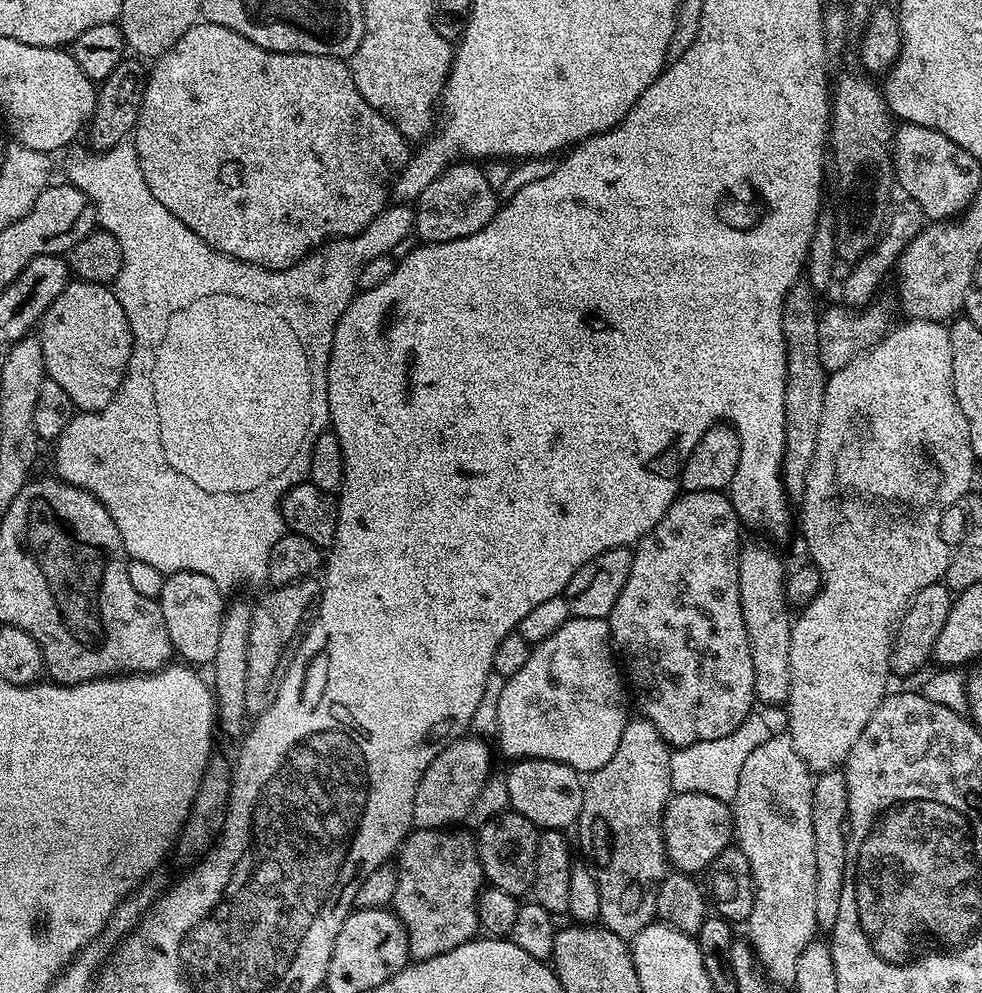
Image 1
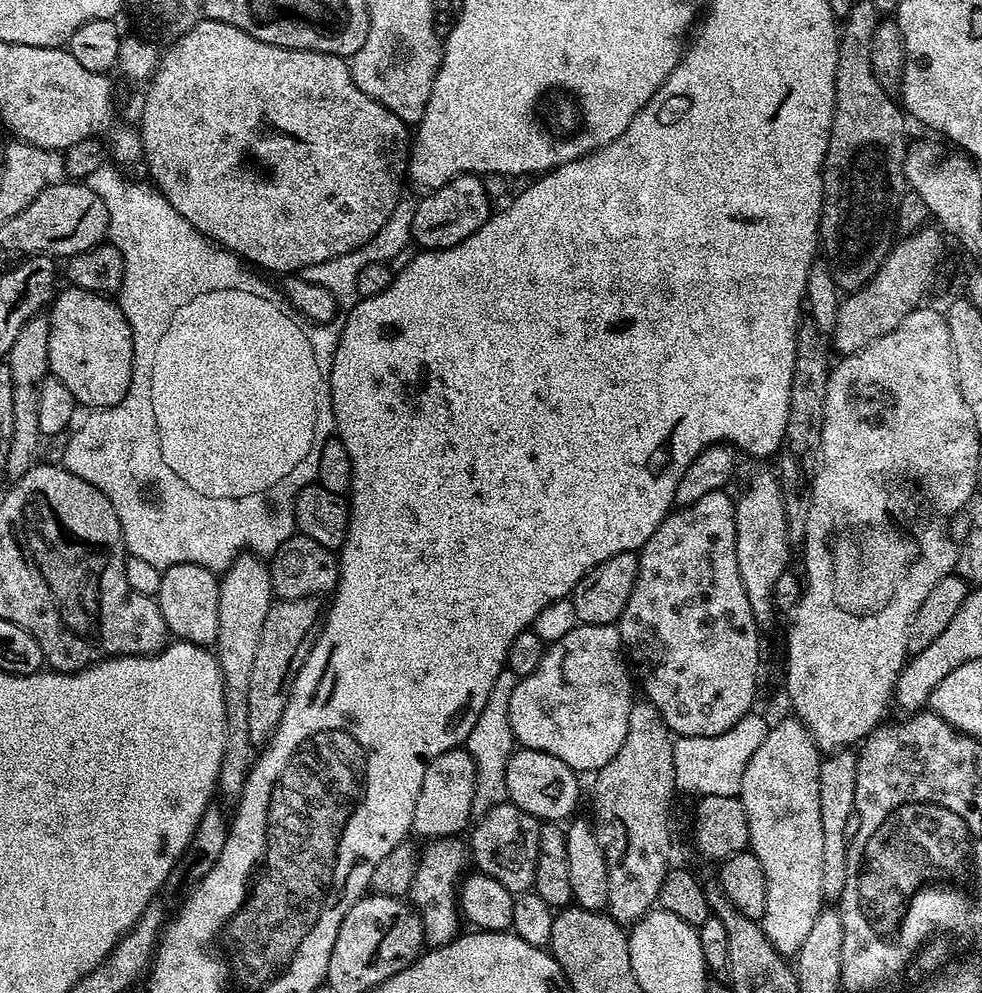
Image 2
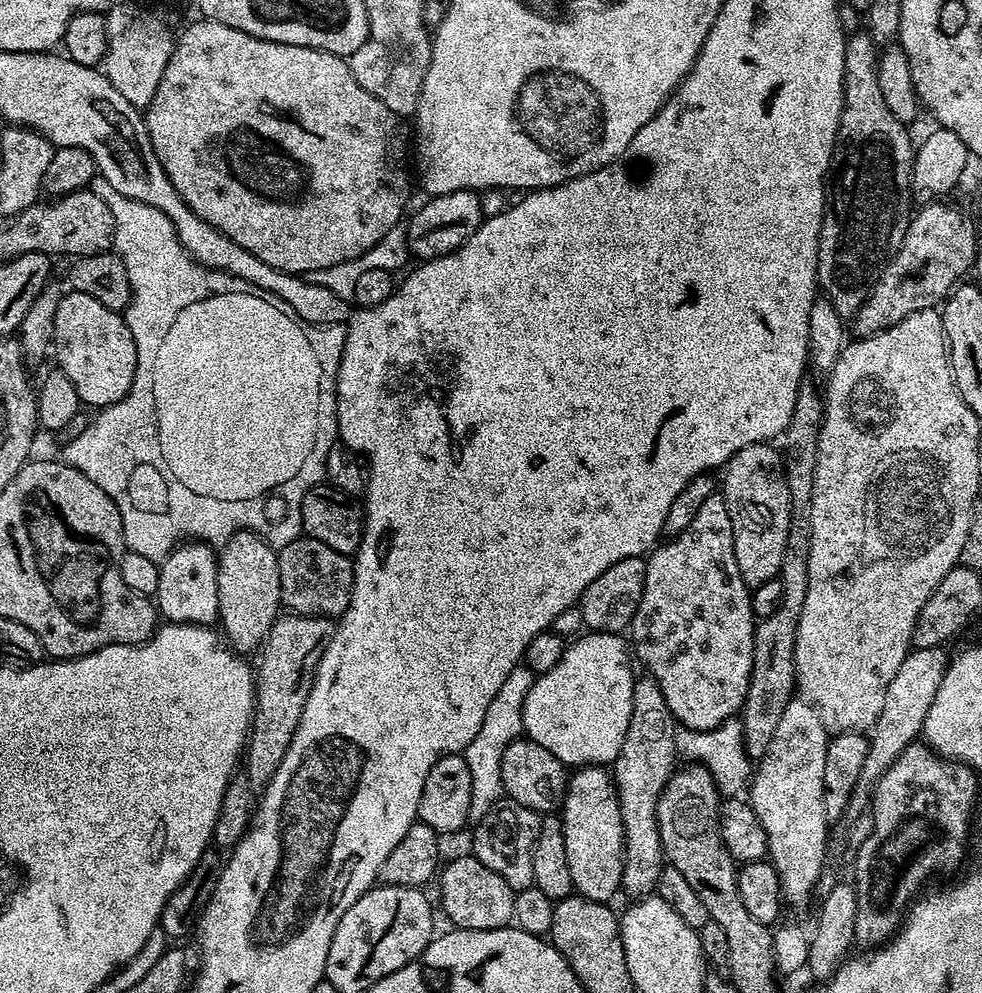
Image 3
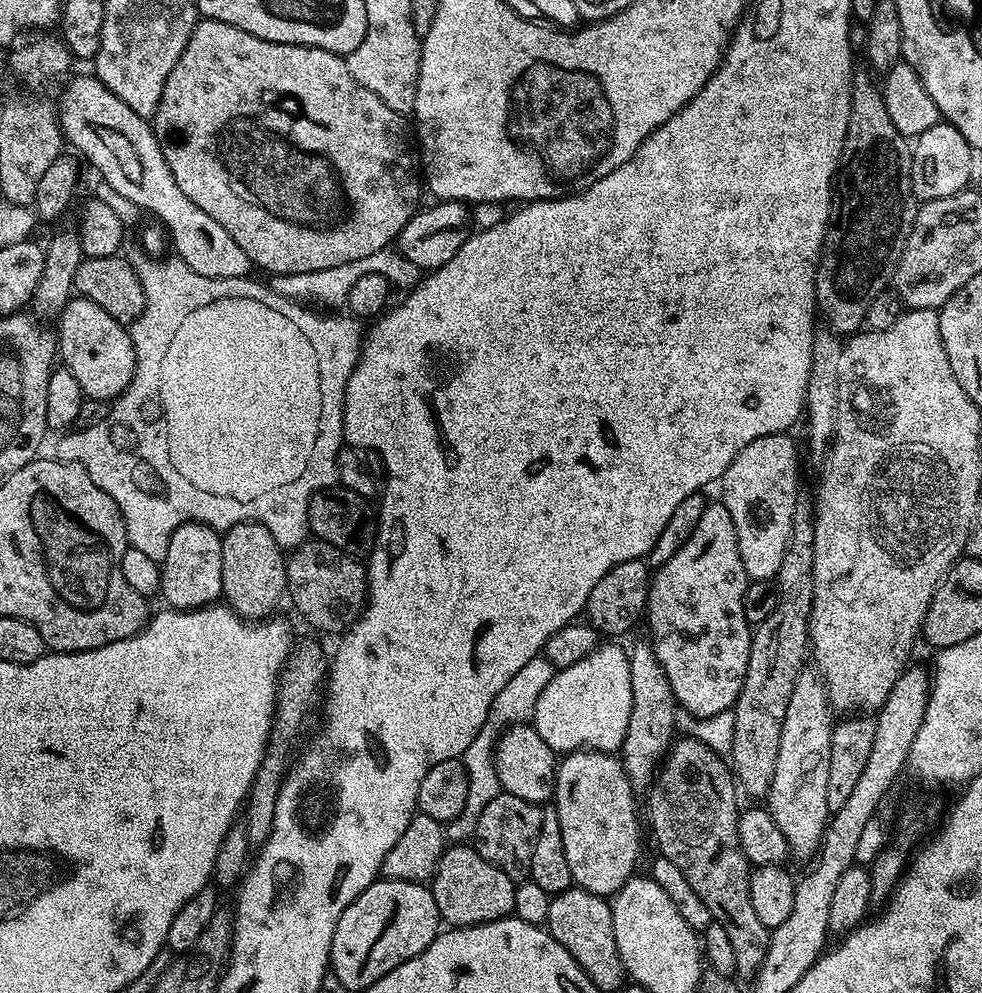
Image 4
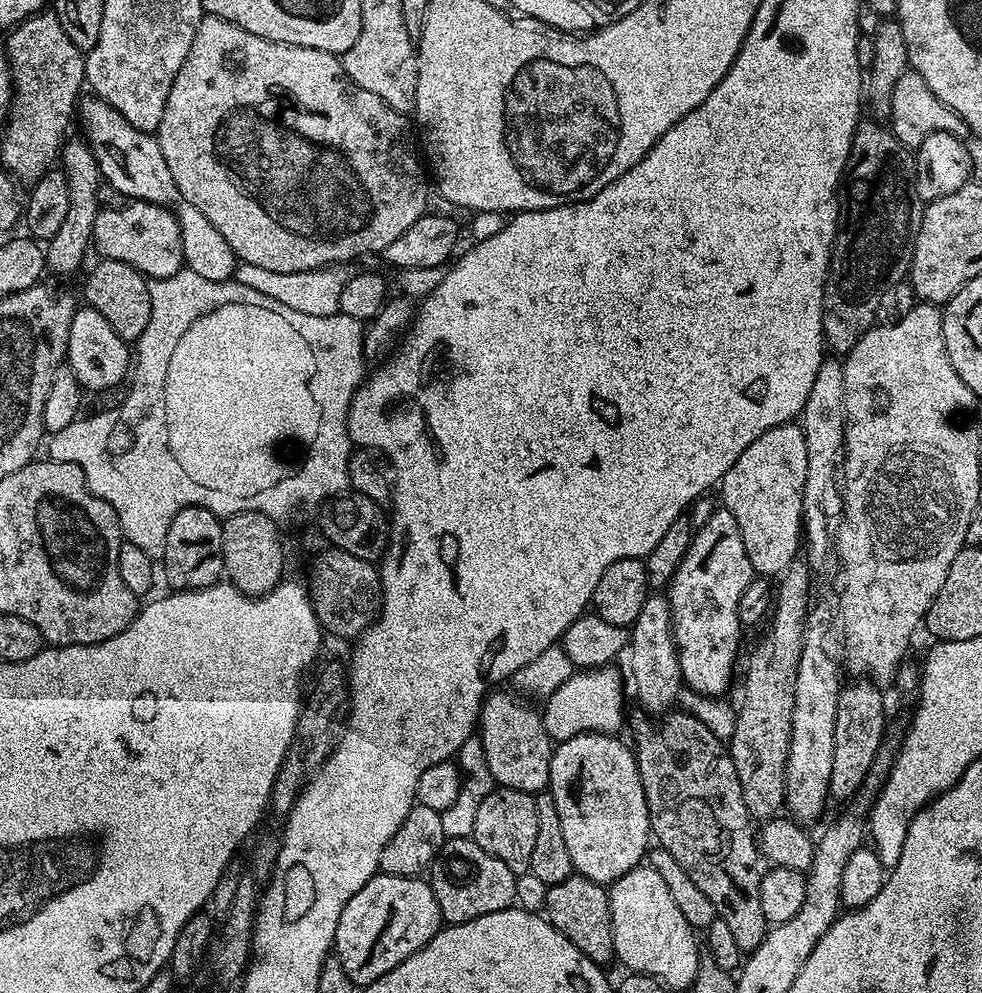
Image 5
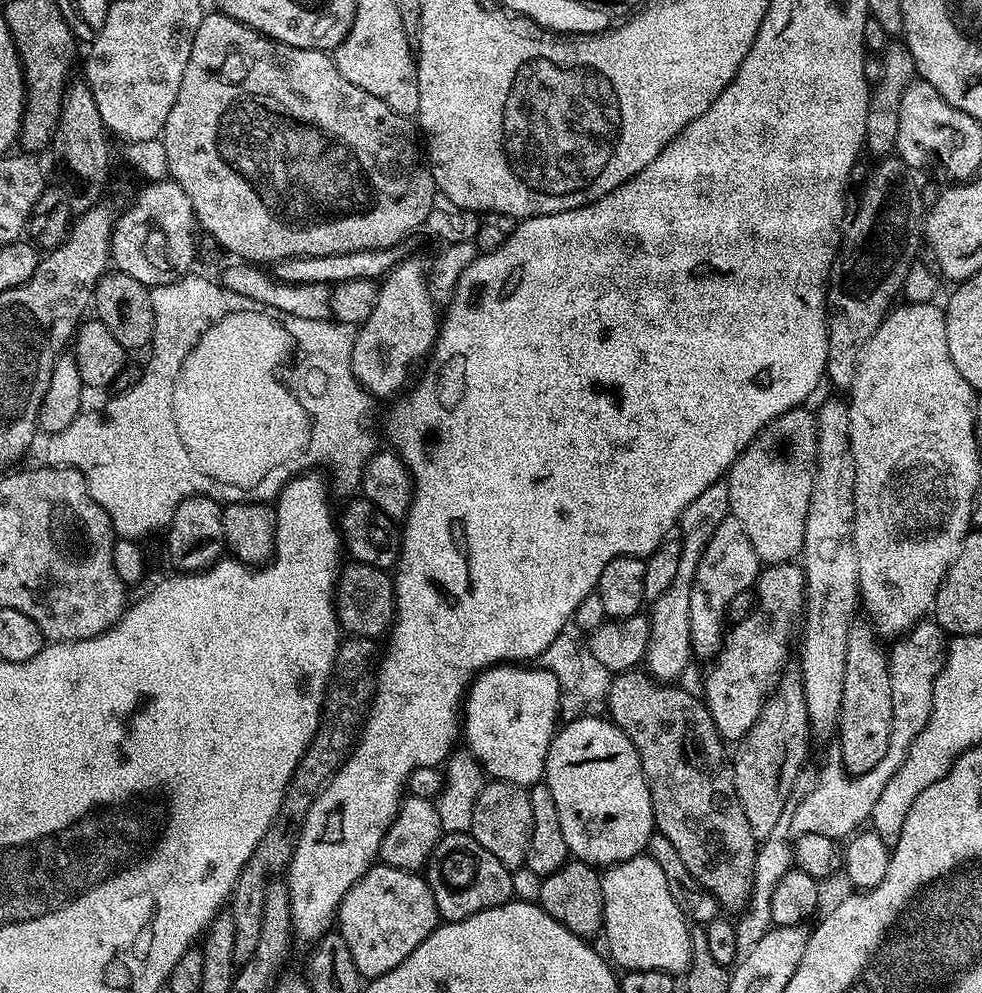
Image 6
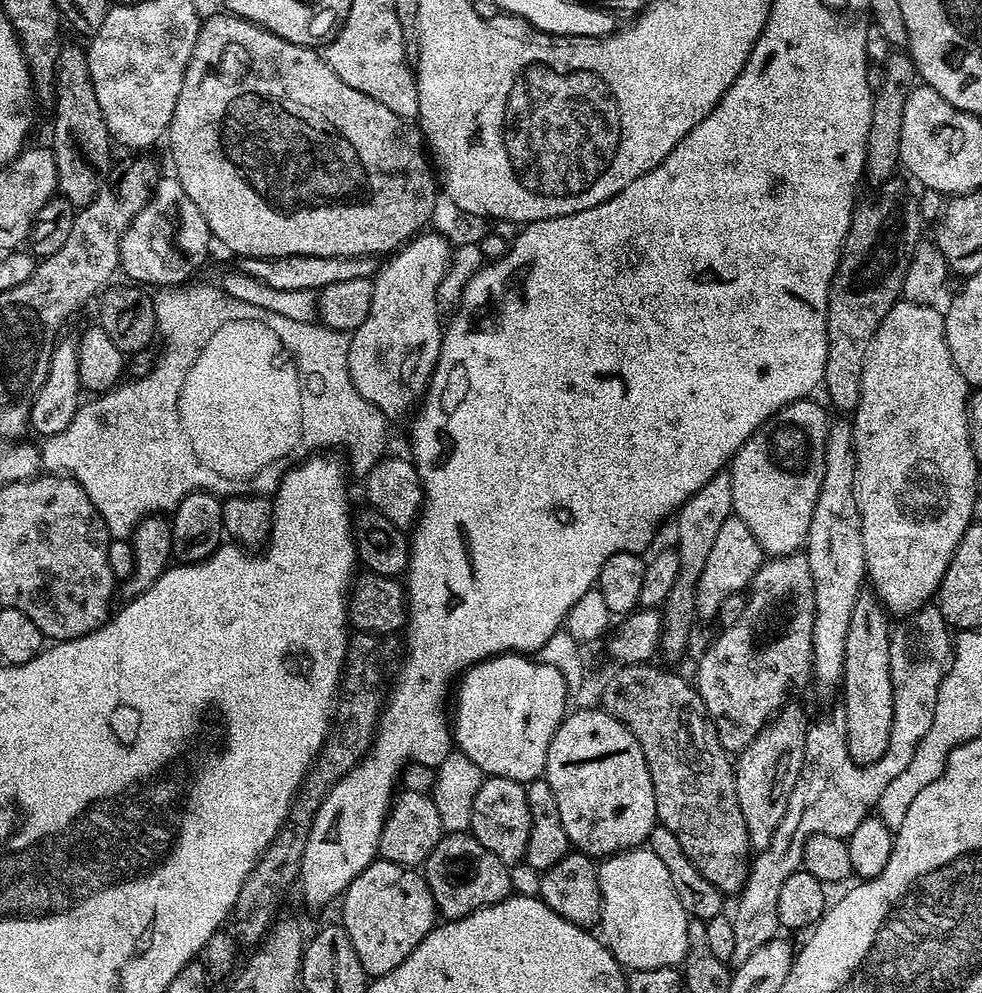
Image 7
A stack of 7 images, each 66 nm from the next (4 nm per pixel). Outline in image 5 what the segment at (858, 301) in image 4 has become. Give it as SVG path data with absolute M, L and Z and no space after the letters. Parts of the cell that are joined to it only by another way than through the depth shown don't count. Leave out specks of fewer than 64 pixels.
M871 118L857 124L848 167L842 177L842 223L832 243L832 261L824 283L824 339L836 354L846 354L877 323L876 311L891 284L909 275L912 246L918 234L922 201L916 194L913 153L883 123Z

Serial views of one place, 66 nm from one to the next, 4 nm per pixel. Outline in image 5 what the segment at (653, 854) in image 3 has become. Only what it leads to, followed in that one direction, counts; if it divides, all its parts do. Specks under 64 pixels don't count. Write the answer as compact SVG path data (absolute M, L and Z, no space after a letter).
M649 594L646 598L642 614L638 614L638 618L630 626L630 651L627 656L637 702L648 712L664 714L675 709L682 681L676 643L672 637L672 607L668 605L667 595Z

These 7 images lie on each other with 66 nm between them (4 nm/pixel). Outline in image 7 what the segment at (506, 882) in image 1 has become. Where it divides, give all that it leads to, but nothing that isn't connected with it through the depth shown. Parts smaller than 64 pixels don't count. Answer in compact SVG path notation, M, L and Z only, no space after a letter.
M501 776L485 778L478 794L474 794L470 832L503 864L521 863L526 854L526 842L530 842L530 802L526 802L525 785Z

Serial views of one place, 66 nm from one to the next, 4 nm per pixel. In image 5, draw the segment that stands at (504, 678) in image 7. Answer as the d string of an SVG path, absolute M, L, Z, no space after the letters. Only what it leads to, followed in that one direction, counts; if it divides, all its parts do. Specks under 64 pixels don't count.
M496 690L485 696L480 705L478 739L484 747L486 766L490 766L493 781L501 788L533 794L543 792L548 788L554 751L554 741L546 734L543 715L511 691L500 691L504 690Z

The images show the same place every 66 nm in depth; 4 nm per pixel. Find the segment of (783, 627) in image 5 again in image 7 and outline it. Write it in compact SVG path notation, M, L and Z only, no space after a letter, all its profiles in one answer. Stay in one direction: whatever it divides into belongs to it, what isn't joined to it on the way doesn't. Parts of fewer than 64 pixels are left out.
M791 704L763 728L734 760L738 806L742 806L742 818L746 818L749 845L756 850L773 847L780 824L790 811L794 793L806 768L804 743L810 720L804 717L798 705Z

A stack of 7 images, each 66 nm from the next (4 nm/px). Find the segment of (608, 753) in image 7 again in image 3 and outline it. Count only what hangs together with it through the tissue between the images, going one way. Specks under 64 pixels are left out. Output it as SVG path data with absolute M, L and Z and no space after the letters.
M580 766L569 775L560 821L564 823L566 859L575 895L608 904L621 891L624 869L624 823L616 786L604 766Z

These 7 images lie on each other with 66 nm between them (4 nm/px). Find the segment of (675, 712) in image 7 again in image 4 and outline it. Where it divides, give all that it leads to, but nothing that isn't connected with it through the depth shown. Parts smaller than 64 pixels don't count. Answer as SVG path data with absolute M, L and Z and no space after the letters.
M690 735L677 739L672 747L668 749L668 755L664 757L661 765L656 770L655 776L652 778L650 787L647 789L648 795L648 820L652 823L652 836L656 839L659 855L670 858L670 862L674 862L674 866L678 866L678 870L682 870L686 882L690 882L690 887L698 894L698 898L702 898L702 902L706 902L706 910L710 910L713 921L722 925L726 930L726 935L730 937L730 943L734 950L734 962L736 963L736 976L755 977L756 971L762 966L762 960L766 958L766 950L768 949L768 938L770 930L766 926L762 926L762 921L758 918L758 913L754 910L754 906L750 904L750 878L752 877L750 865L744 852L740 848L740 839L738 838L738 822L740 821L741 809L736 808L736 792L738 793L738 784L734 779L734 772L726 763L723 755L717 755L710 746L702 741L696 740Z

